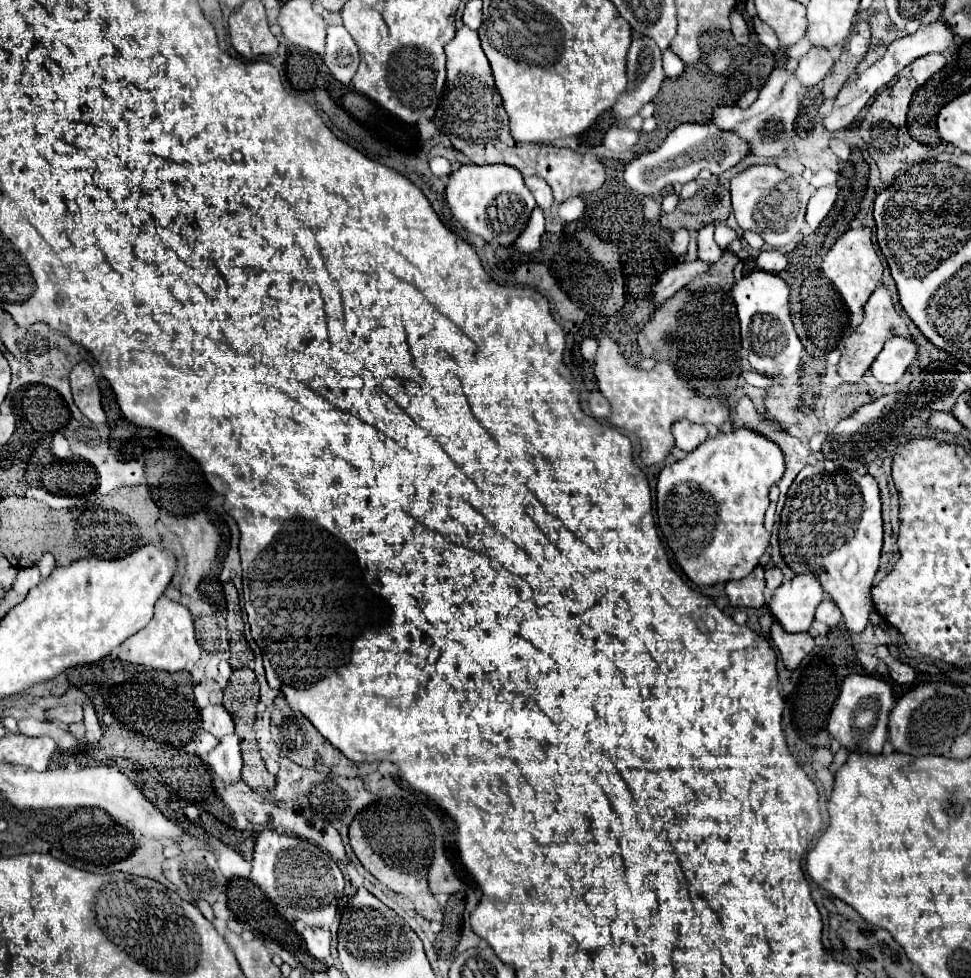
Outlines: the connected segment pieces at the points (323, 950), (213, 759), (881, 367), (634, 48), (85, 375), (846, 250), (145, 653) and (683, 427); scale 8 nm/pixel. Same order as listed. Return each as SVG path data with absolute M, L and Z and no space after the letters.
M306 927L302 931L302 937L306 941L306 947L310 955L314 955L320 961L326 961L330 957L330 931L324 927Z
M226 735L208 753L208 765L224 765L224 783L236 783L240 779L240 745L238 735Z
M892 337L886 341L884 349L874 359L870 371L880 383L896 383L906 373L908 365L914 361L918 345L912 339Z
M638 31L632 33L632 45L626 59L626 77L628 87L614 107L614 117L622 121L638 115L638 111L656 97L664 81L662 51L652 39L640 35Z
M80 361L74 365L70 373L72 393L78 409L92 421L92 423L106 423L106 413L100 403L100 387L98 379L90 367L90 363Z
M862 227L862 229L848 229L844 235L840 235L836 239L836 243L826 251L824 261L822 261L822 273L824 277L830 279L830 283L834 285L836 293L842 295L842 301L848 307L850 313L850 327L854 327L856 323L862 321L864 315L864 303L868 301L868 297L872 295L872 291L876 289L876 285L882 279L882 263L880 257L874 251L874 245L870 241L870 229Z
M162 596L155 604L154 616L146 625L146 629L138 631L136 635L132 635L120 645L118 659L124 663L138 663L138 665L146 665L146 667L160 669L166 673L174 673L174 671L184 669L190 661L198 661L200 653L202 649L196 643L194 621L192 621L190 611L184 605Z
M686 419L674 423L672 433L674 433L674 439L676 439L676 447L680 447L680 449L686 451L686 453L694 451L702 441L708 439L706 427L696 425L696 423L690 423L690 421L686 421Z

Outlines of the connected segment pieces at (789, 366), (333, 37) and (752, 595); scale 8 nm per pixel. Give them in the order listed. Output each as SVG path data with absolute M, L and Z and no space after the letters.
M754 271L746 275L744 279L736 281L732 285L732 299L738 305L738 319L742 327L742 347L748 353L748 361L752 369L758 373L774 373L774 361L776 369L784 369L784 377L794 377L802 365L804 345L798 339L790 309L788 309L788 285L782 277L766 271Z
M342 25L328 27L324 63L332 71L332 75L344 85L348 85L352 81L352 77L358 69L358 47Z
M756 567L744 579L730 581L724 587L724 591L726 591L732 607L760 609L766 603L766 599L764 599L764 569Z

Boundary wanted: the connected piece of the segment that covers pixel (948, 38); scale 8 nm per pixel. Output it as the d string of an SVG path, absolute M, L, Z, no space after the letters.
M934 21L930 25L920 27L916 33L912 35L904 35L902 39L896 39L888 45L888 51L884 53L884 57L880 61L876 61L872 67L868 67L866 71L858 73L854 81L846 81L844 87L840 89L840 93L836 95L836 99L832 101L832 109L826 113L824 117L824 127L828 131L838 131L848 127L856 115L864 109L864 105L870 101L870 97L880 91L882 87L886 87L892 79L896 79L900 75L900 71L910 65L914 59L924 57L928 53L944 53L948 49L948 45L954 41L954 33L948 29L948 25L944 21Z

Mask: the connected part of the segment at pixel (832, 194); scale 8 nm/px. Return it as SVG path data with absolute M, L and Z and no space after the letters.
M836 185L820 187L820 189L812 195L812 199L810 199L810 203L808 203L806 223L818 227L818 225L824 221L824 217L830 213L830 209L832 209L832 205L834 205L834 201L836 201L836 195L838 195L838 187L836 187Z

